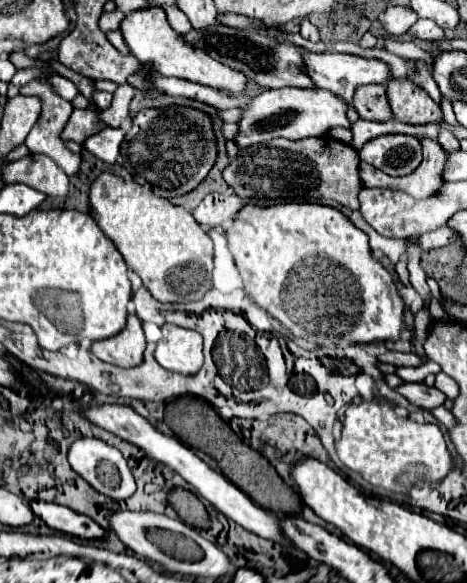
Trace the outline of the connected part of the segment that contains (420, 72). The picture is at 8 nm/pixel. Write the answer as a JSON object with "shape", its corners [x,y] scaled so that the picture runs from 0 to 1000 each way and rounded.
{"shape":[[[897,105],[889,108],[891,118],[874,132],[893,146],[904,149],[916,163],[940,180],[944,178],[944,160],[940,151],[925,134],[923,120],[910,106]]]}

